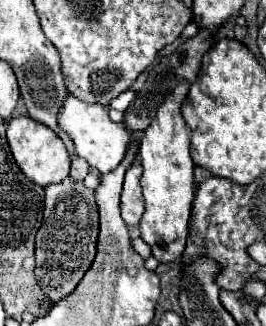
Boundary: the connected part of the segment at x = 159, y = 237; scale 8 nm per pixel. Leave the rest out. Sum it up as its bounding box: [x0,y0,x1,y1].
[139,83,193,263]

